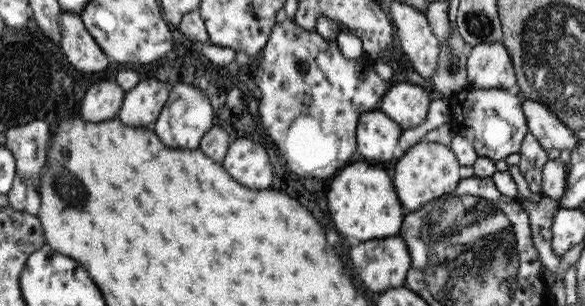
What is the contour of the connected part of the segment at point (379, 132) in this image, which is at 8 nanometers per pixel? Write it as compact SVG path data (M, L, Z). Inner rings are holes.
M379 109L360 114L355 126L356 158L390 160L401 128Z

